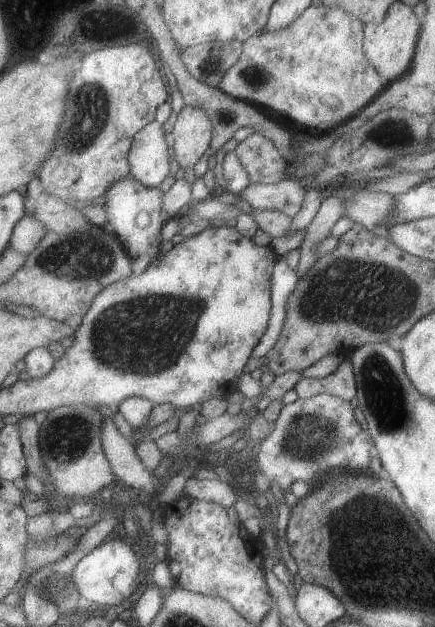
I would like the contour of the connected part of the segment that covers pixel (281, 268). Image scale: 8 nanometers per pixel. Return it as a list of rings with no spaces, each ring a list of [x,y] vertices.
[[[279,257],[271,278],[272,310],[268,321],[269,327],[265,330],[259,345],[251,352],[251,359],[266,357],[277,343],[287,319],[288,299],[292,291],[295,291],[298,278],[287,265],[285,257]]]

